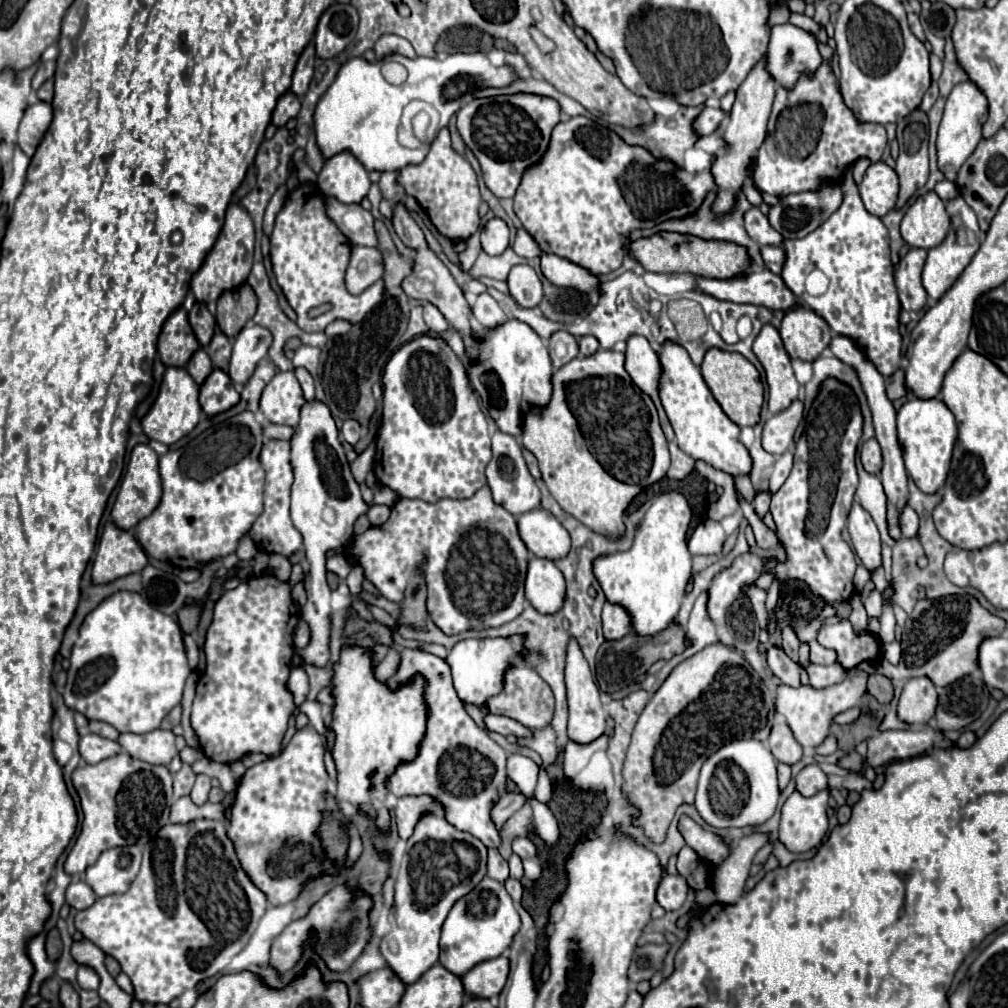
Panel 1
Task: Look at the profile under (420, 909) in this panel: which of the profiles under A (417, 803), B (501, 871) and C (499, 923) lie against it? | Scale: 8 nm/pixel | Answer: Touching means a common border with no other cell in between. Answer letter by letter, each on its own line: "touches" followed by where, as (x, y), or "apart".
A: touches (418, 821)
B: touches (487, 862)
C: touches (448, 913)

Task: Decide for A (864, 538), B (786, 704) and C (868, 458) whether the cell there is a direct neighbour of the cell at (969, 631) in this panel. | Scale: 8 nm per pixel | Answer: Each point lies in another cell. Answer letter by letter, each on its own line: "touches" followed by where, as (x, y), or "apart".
A: apart
B: touches (862, 671)
C: apart

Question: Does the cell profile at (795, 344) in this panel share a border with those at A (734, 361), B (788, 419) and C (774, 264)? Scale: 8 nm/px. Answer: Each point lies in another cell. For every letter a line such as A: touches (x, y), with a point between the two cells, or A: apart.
A: apart
B: apart
C: apart

